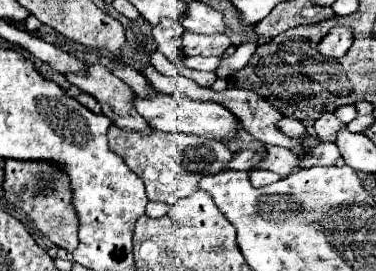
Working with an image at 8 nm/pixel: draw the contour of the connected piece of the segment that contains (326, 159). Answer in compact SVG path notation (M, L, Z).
M321 143L313 151L301 155L301 165L297 169L309 169L309 167L333 167L339 159L339 151L335 143Z

